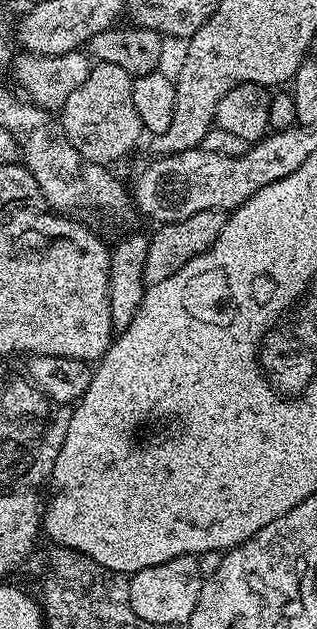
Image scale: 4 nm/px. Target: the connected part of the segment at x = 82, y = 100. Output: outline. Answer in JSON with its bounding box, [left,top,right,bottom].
[60,63,144,166]

